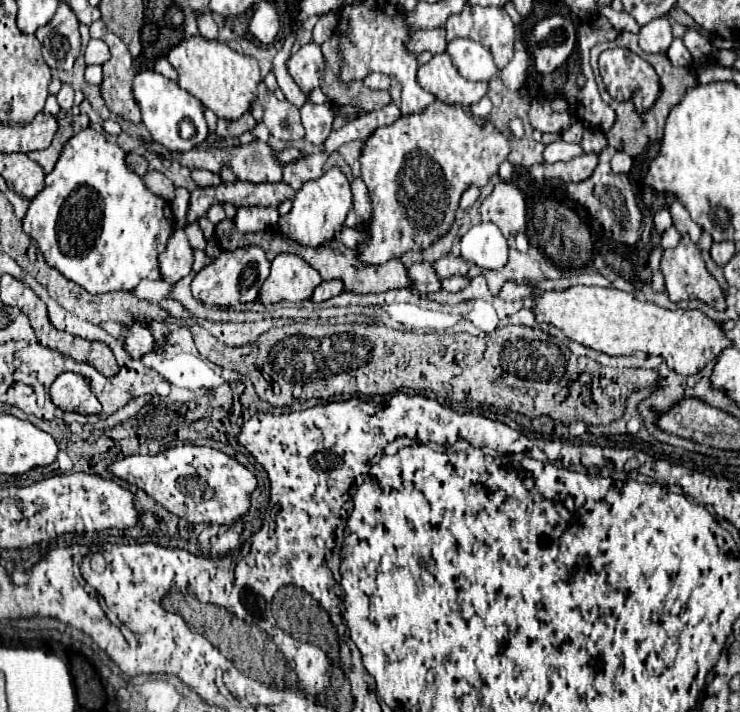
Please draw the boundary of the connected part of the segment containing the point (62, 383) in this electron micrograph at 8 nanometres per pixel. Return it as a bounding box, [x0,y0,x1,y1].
[51,372,101,414]

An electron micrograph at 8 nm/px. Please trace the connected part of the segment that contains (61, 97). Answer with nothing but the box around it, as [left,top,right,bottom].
[57,84,73,110]

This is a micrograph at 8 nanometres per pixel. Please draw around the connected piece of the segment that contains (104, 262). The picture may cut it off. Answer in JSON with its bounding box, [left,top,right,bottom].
[23,128,173,294]

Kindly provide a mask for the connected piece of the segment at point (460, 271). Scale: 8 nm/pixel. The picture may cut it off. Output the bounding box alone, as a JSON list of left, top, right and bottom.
[433,256,469,280]

